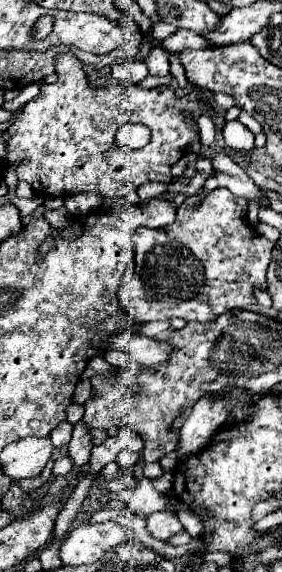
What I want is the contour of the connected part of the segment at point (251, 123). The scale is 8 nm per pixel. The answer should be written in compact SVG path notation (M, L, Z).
M241 110L241 114L239 114L239 118L237 118L247 130L251 130L253 134L259 134L261 132L261 124L251 116L251 114L247 114L245 110Z

